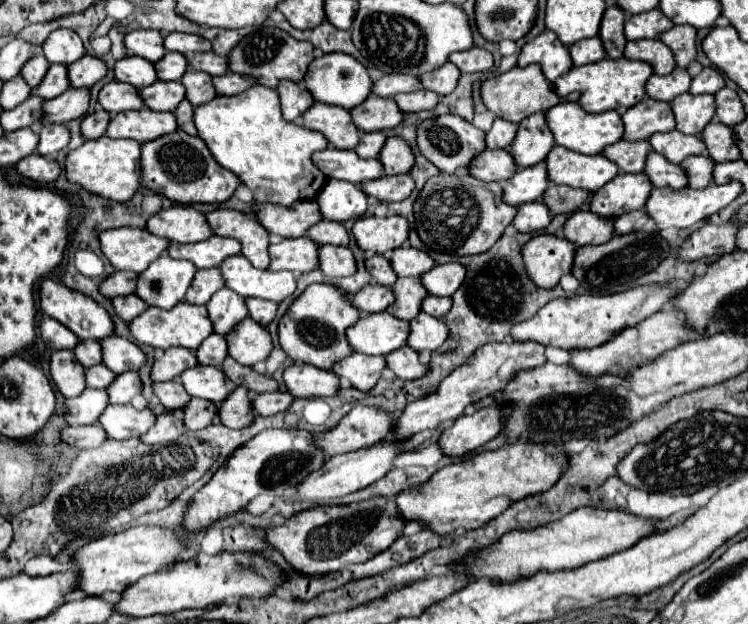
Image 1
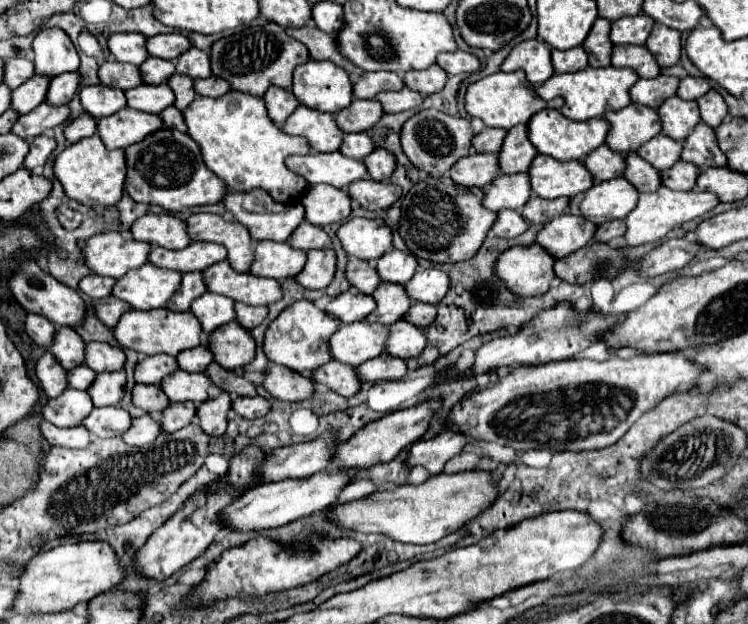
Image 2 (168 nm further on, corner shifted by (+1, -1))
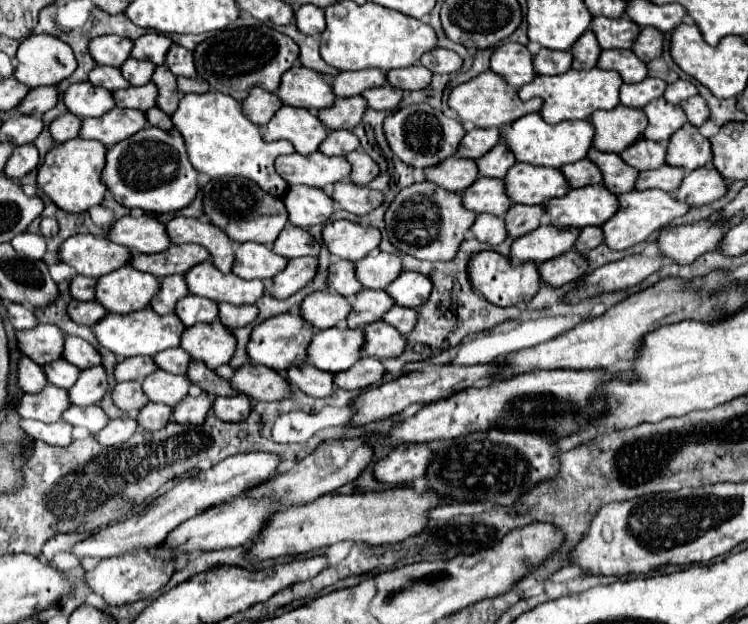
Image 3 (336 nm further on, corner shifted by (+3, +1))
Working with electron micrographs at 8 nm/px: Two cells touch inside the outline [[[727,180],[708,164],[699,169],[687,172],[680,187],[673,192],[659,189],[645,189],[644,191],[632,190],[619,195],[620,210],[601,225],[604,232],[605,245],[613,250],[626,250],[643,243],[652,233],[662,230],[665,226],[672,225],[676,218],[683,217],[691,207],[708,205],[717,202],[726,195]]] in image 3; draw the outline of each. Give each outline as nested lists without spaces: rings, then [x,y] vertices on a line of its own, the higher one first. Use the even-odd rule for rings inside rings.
[[[708,164],[687,172],[680,187],[671,194],[675,196],[675,199],[696,207],[717,202],[726,195],[727,191],[727,180],[719,175],[713,165]]]
[[[645,189],[644,191],[632,190],[619,195],[620,210],[601,225],[604,232],[605,245],[613,250],[626,250],[643,243],[652,233],[662,230],[665,226],[672,225],[676,218],[683,217],[691,209],[688,203],[675,199],[671,192],[659,189]]]

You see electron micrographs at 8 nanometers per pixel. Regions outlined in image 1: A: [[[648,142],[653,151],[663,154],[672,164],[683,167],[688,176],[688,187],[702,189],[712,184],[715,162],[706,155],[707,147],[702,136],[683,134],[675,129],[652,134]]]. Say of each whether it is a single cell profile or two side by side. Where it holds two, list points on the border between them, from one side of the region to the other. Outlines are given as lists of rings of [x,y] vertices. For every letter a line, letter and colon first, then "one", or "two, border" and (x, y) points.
A: two, border (705, 155), (688, 155), (679, 164)

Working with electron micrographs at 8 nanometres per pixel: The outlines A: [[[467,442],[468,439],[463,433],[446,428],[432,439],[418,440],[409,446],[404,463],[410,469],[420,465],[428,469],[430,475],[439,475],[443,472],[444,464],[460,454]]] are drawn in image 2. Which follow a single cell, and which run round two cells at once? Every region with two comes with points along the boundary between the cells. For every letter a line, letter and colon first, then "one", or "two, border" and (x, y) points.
A: one

